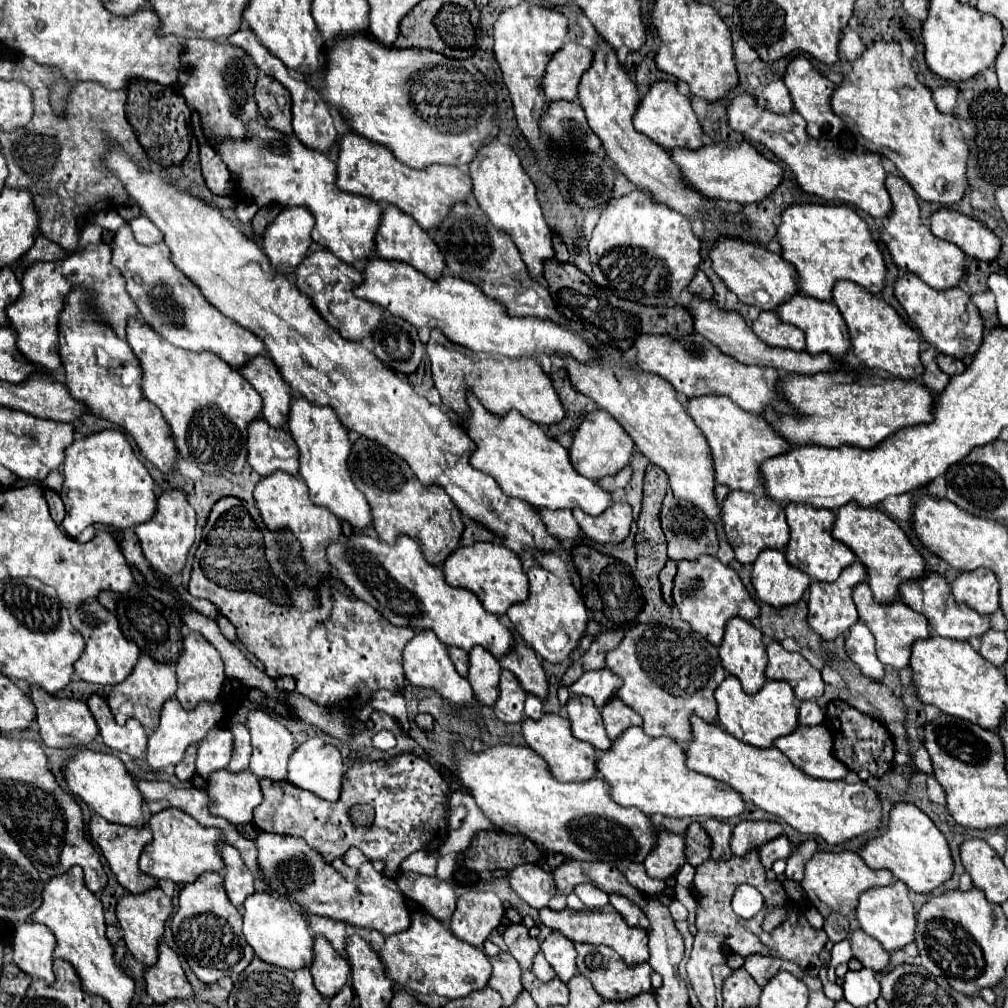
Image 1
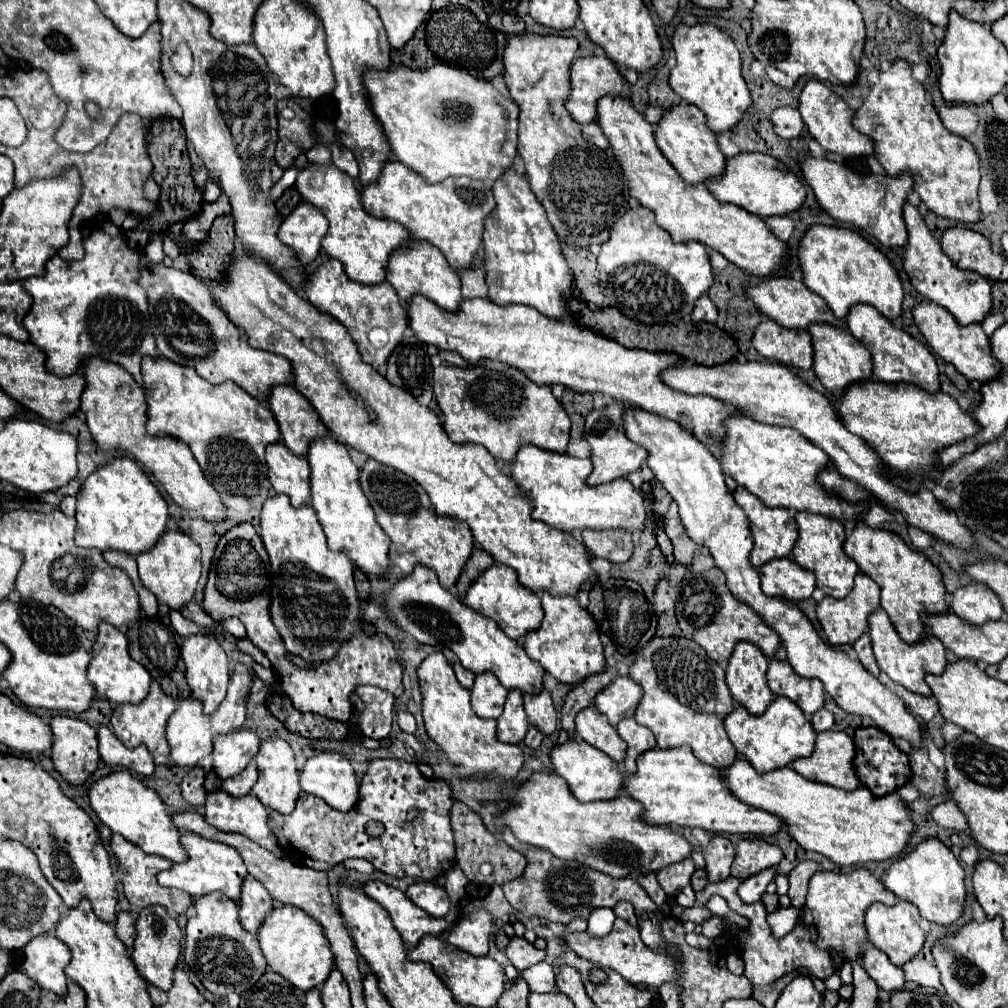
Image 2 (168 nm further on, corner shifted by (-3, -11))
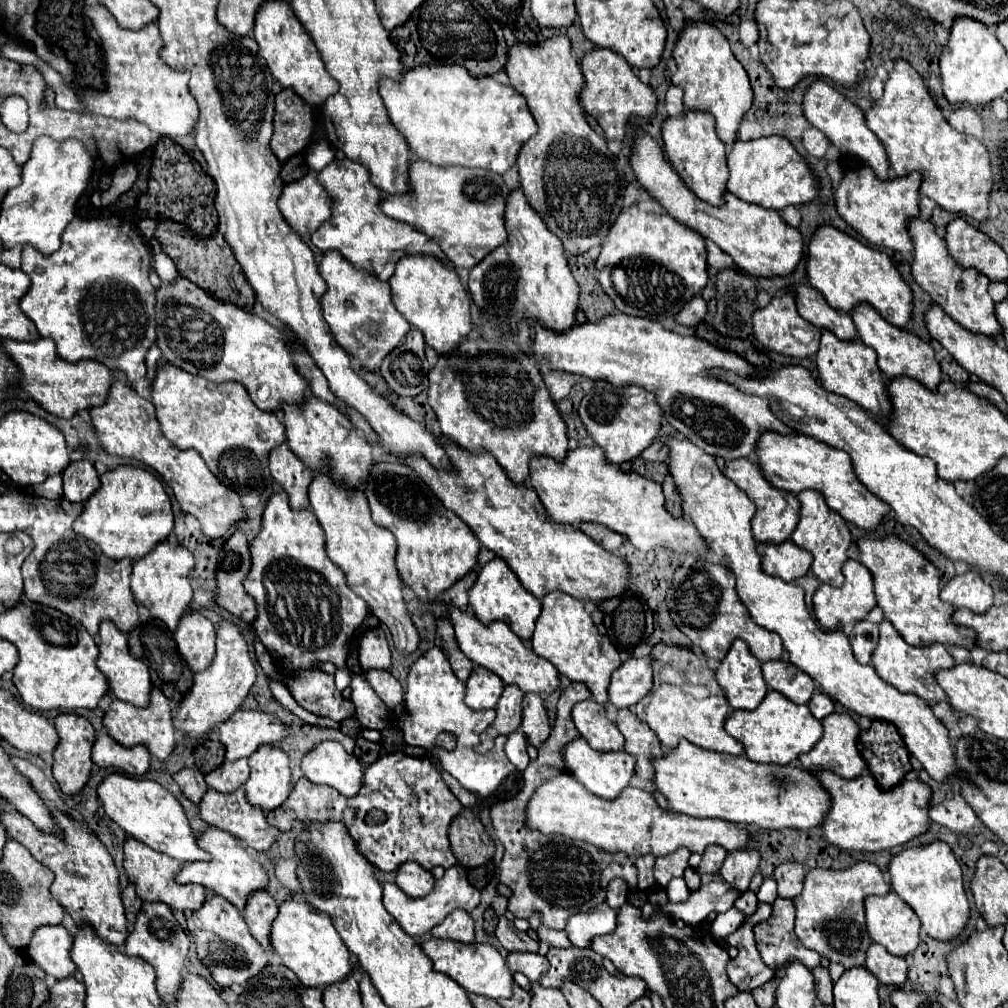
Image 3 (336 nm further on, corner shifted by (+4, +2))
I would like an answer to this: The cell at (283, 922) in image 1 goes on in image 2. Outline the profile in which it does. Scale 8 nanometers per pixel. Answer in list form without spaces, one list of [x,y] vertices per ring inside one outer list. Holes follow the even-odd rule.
[[[277,906],[271,912],[271,916],[259,928],[259,944],[267,966],[301,990],[321,990],[335,968],[335,956],[321,924],[295,906]]]

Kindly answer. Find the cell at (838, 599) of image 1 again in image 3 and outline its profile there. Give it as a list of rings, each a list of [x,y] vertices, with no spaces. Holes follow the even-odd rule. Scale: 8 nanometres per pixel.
[[[848,559],[848,567],[846,567],[844,575],[846,575],[846,579],[844,579],[842,587],[836,589],[830,585],[820,585],[814,593],[814,615],[824,629],[842,629],[844,625],[854,625],[854,623],[862,621],[876,605],[874,589],[872,589],[872,575],[860,561]]]

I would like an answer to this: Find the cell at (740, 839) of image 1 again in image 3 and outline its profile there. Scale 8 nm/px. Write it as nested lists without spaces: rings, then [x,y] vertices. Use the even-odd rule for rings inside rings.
[[[744,847],[744,849],[736,849],[730,851],[720,873],[722,879],[732,883],[734,887],[738,887],[738,891],[746,891],[754,873],[758,871],[760,865],[760,851],[756,847]]]

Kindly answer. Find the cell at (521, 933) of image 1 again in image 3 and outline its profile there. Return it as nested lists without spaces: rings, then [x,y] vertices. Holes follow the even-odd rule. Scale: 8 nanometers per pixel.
[[[504,915],[500,917],[500,923],[496,927],[496,939],[508,951],[538,951],[538,941],[518,931]]]

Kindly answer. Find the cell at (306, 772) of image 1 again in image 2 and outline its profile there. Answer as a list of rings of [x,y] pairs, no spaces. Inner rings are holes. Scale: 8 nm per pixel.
[[[321,752],[305,762],[301,788],[323,798],[339,812],[351,810],[359,800],[359,782],[351,762],[337,752]]]

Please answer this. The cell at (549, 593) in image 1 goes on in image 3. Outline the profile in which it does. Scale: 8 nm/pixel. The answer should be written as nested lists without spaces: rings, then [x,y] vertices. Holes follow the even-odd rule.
[[[560,591],[544,595],[542,613],[536,621],[536,629],[530,639],[530,645],[538,657],[548,659],[570,681],[586,683],[598,703],[602,705],[606,703],[610,675],[620,665],[620,657],[618,657],[618,649],[610,643],[610,639],[598,633],[590,613],[586,611],[580,599],[574,599]]]

